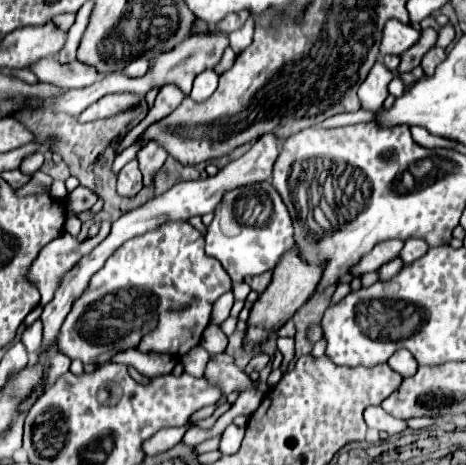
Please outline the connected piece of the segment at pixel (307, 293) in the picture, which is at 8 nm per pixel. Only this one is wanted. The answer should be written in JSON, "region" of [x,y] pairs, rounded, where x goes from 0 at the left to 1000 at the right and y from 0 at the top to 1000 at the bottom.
{"region":[[[635,533],[627,542],[614,542],[597,568],[597,576],[588,581],[588,598],[579,606],[579,615],[558,632],[558,641],[545,649],[536,680],[532,680],[532,710],[524,723],[524,744],[532,744],[536,735],[545,744],[558,744],[567,731],[575,731],[601,701],[609,701],[631,675],[635,667],[674,632],[682,602],[691,594],[691,572],[665,572],[652,568],[635,542]]]}

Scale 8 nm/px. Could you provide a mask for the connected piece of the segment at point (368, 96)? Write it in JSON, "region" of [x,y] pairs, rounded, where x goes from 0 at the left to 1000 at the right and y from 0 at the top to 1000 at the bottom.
{"region":[[[807,129],[790,168],[773,181],[768,211],[777,219],[781,237],[815,237],[820,219],[833,211],[833,176],[845,168],[845,159]]]}

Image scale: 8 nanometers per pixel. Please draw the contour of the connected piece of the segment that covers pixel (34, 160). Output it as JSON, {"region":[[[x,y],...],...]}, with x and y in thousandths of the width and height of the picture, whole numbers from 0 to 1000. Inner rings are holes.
{"region":[[[73,327],[73,331],[56,335],[56,344],[47,348],[43,366],[56,370],[56,374],[73,374],[90,357],[90,348],[94,348],[94,331],[90,327]]]}

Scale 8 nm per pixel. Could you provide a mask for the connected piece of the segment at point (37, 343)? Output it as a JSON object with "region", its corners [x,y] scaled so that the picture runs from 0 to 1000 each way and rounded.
{"region":[[[82,684],[69,701],[60,701],[47,718],[47,735],[56,740],[56,753],[73,761],[90,744],[90,688]]]}

